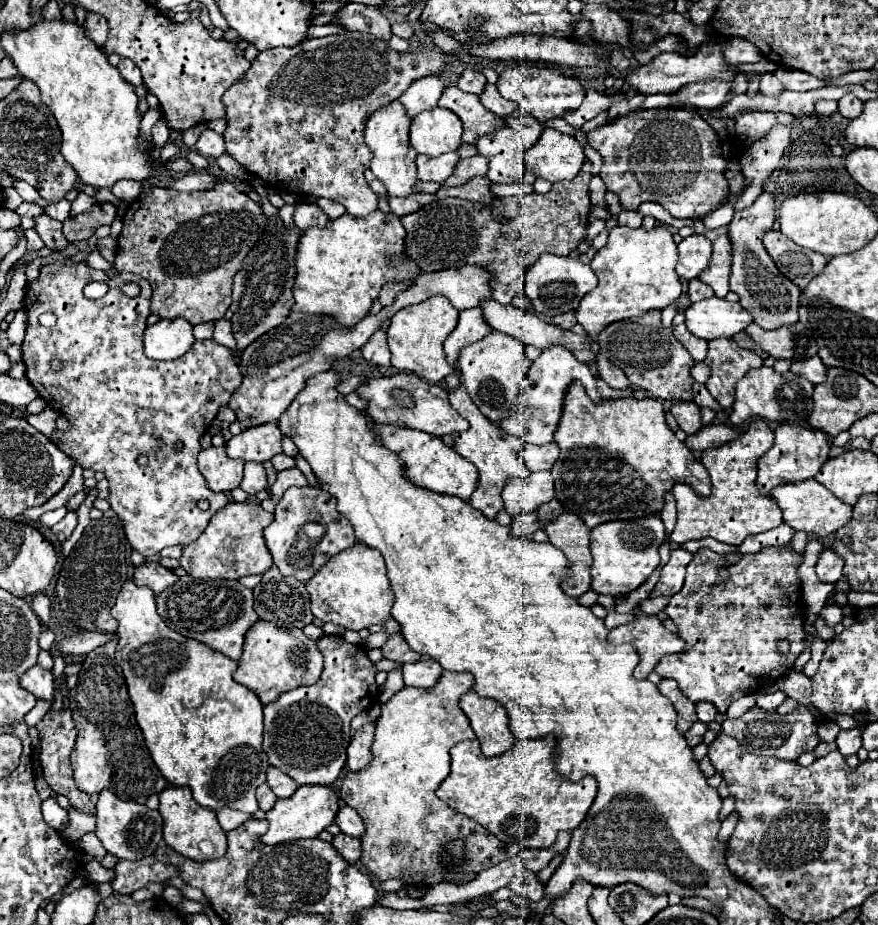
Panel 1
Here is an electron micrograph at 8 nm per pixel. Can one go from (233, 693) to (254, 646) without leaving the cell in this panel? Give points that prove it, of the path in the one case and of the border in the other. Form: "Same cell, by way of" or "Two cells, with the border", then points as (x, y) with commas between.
Two cells, with the border (238, 661), (238, 668), (233, 674), (235, 682), (255, 692), (264, 705)

